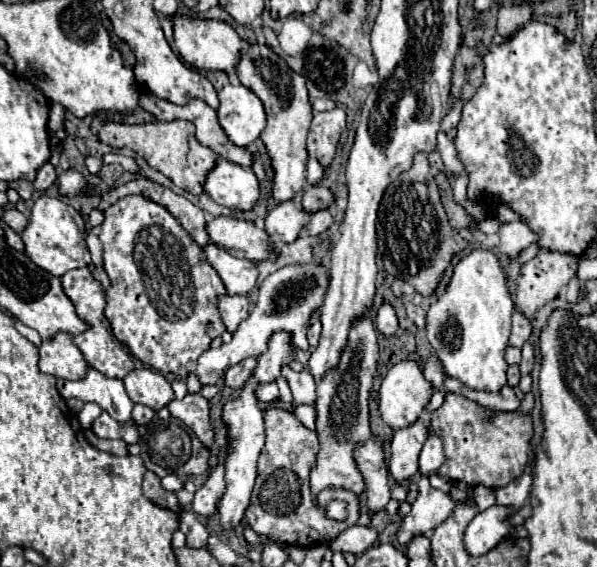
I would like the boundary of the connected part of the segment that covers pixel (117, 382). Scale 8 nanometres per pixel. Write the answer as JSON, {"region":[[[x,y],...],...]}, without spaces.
{"region":[[[89,369],[87,377],[81,381],[57,379],[57,389],[63,399],[77,397],[81,401],[99,403],[117,423],[129,423],[133,405],[121,379],[107,379],[103,373]]]}

